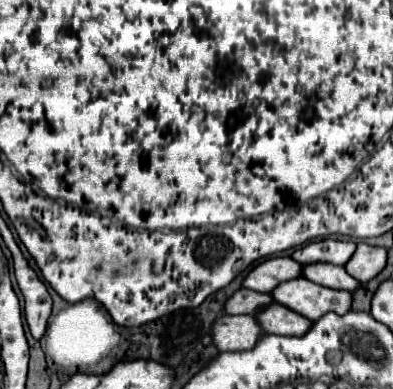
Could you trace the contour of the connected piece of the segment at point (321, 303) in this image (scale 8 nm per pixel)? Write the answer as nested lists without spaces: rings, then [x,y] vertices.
[[[293,278],[293,282],[281,282],[277,290],[269,292],[275,302],[287,306],[289,310],[309,318],[319,320],[327,312],[345,314],[351,308],[351,292],[333,290],[309,282],[307,278]]]

